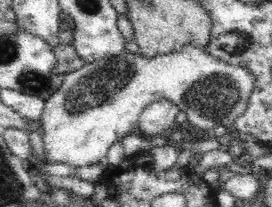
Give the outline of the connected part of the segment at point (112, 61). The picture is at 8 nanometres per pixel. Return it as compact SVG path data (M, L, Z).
M187 43L181 51L157 55L153 59L126 51L115 57L97 59L65 74L61 87L45 101L41 117L44 153L51 163L67 163L77 167L97 162L108 165L106 155L109 147L115 141L121 142L123 137L136 132L141 111L161 97L185 111L186 121L197 129L212 131L218 125L223 125L227 130L233 129L235 119L243 115L249 105L249 95L253 93L253 87L255 75L251 74L247 66L222 63L209 49L200 49L193 43Z

